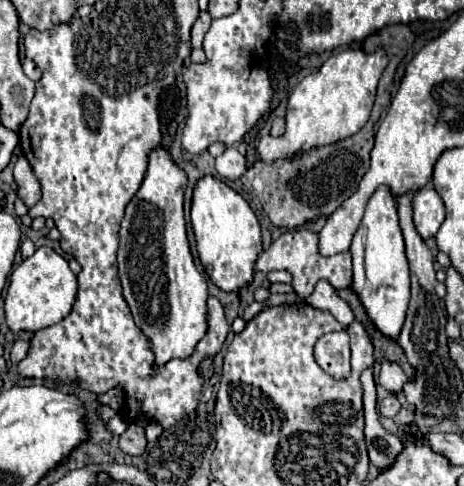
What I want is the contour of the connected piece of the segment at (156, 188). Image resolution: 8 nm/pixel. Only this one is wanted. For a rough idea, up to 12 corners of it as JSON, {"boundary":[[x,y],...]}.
{"boundary":[[157,146],[119,230],[119,276],[155,362],[207,332],[187,172]]}

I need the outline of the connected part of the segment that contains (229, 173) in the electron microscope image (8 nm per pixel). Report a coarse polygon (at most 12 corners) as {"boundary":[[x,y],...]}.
{"boundary":[[225,148],[215,158],[219,176],[241,178],[247,170],[237,148]]}

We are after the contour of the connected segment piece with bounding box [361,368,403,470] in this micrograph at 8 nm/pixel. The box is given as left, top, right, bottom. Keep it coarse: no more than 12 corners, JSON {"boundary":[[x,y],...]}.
{"boundary":[[369,368],[361,374],[365,442],[371,464],[391,468],[403,440],[387,432],[375,406]]}

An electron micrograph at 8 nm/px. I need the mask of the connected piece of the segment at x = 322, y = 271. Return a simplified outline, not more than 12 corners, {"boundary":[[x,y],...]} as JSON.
{"boundary":[[317,232],[281,234],[255,264],[287,270],[307,298],[319,280],[353,282],[351,254],[321,256]]}

